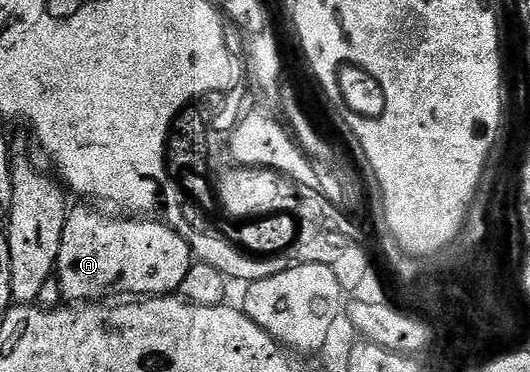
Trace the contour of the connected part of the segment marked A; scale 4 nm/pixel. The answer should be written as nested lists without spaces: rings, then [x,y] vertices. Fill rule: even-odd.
[[[79,203],[79,206],[72,208],[67,215],[65,231],[61,235],[61,251],[59,252],[59,264],[57,266],[57,281],[59,277],[59,289],[68,297],[71,303],[95,303],[100,299],[107,299],[110,293],[135,293],[136,298],[146,299],[149,297],[161,297],[174,294],[181,287],[181,279],[189,275],[189,267],[193,264],[193,254],[189,243],[177,231],[173,231],[162,220],[159,219],[123,219],[127,221],[95,221],[95,213],[86,209],[86,204]]]

